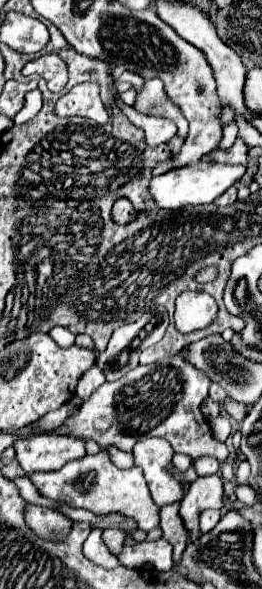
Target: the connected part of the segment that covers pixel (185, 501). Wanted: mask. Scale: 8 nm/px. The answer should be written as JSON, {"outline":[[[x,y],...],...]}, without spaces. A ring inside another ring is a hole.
{"outline":[[[218,474],[198,478],[186,492],[186,496],[180,502],[180,518],[184,522],[184,528],[188,530],[188,542],[198,540],[200,528],[198,518],[202,510],[208,508],[222,508],[222,478]]]}

